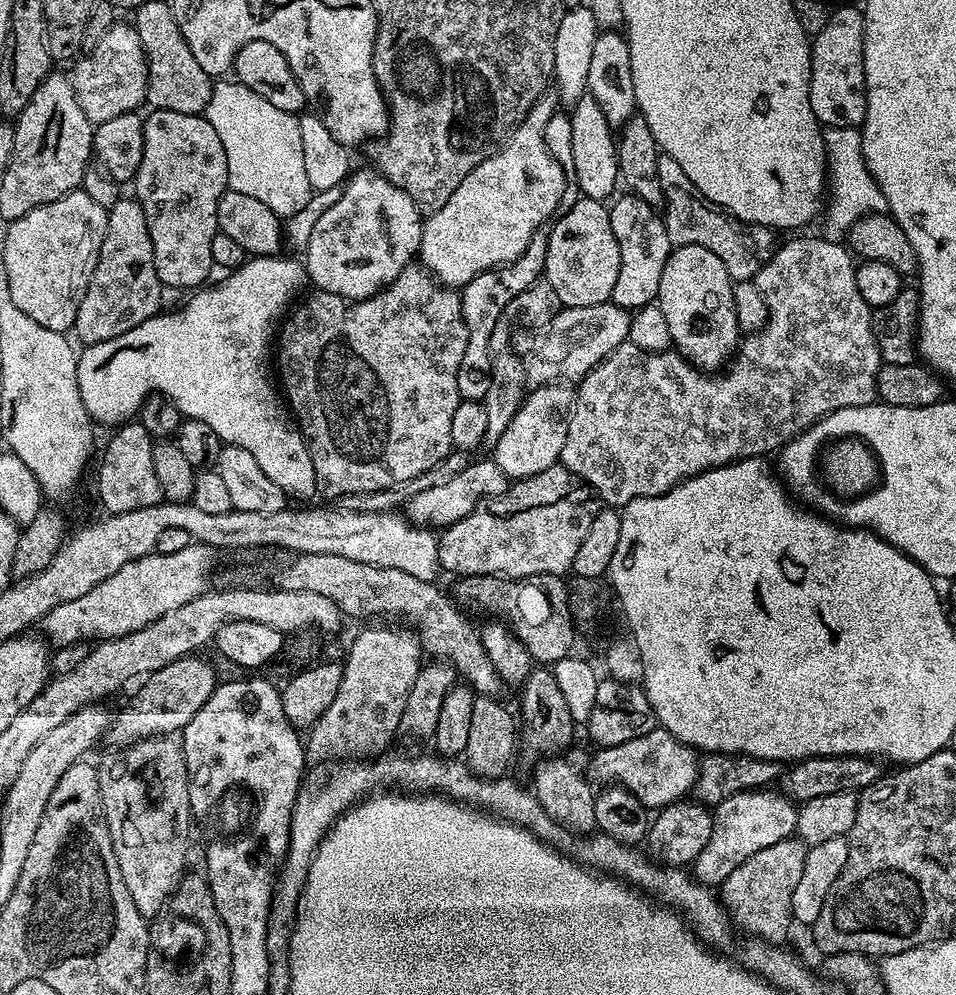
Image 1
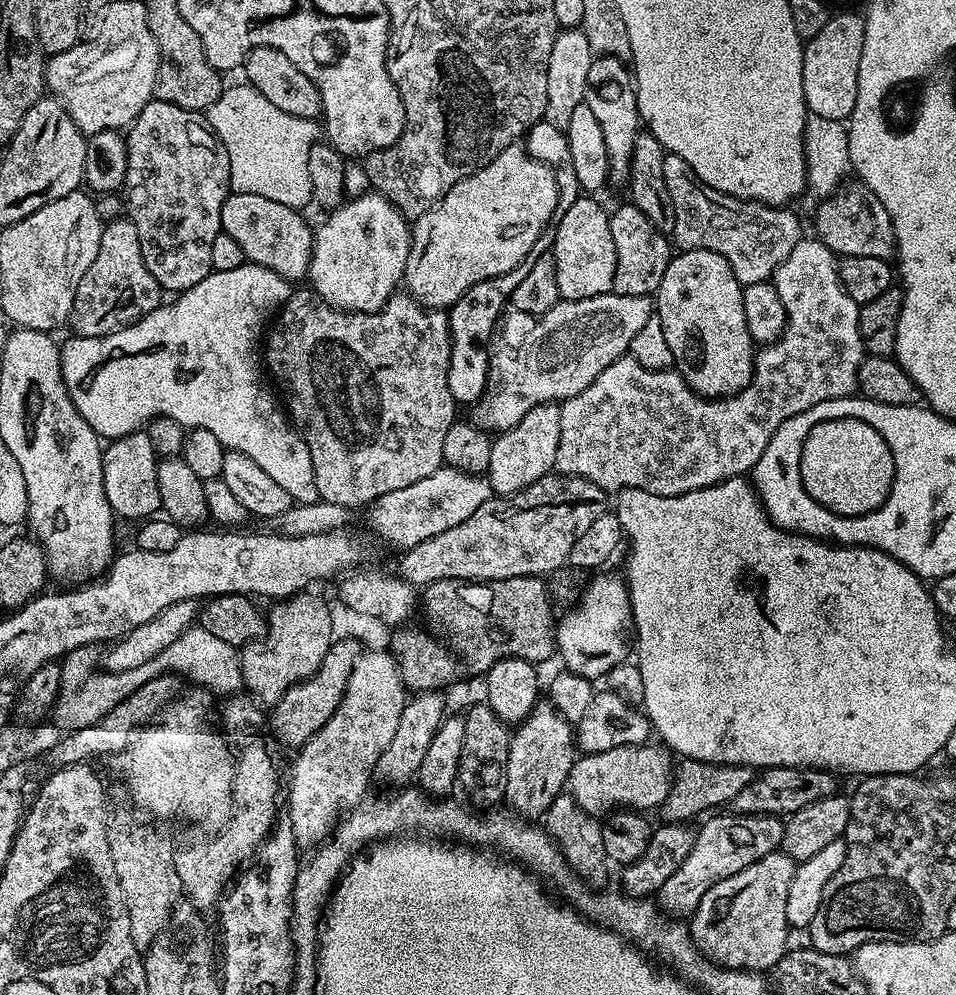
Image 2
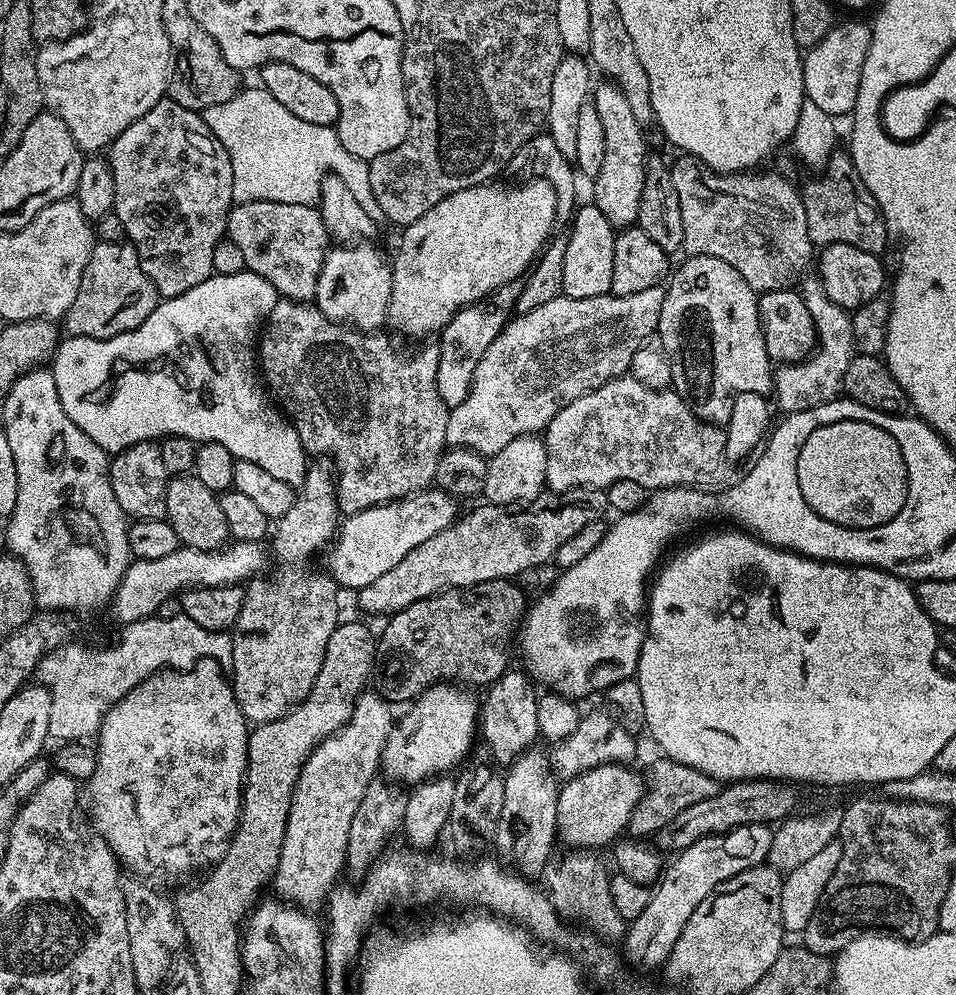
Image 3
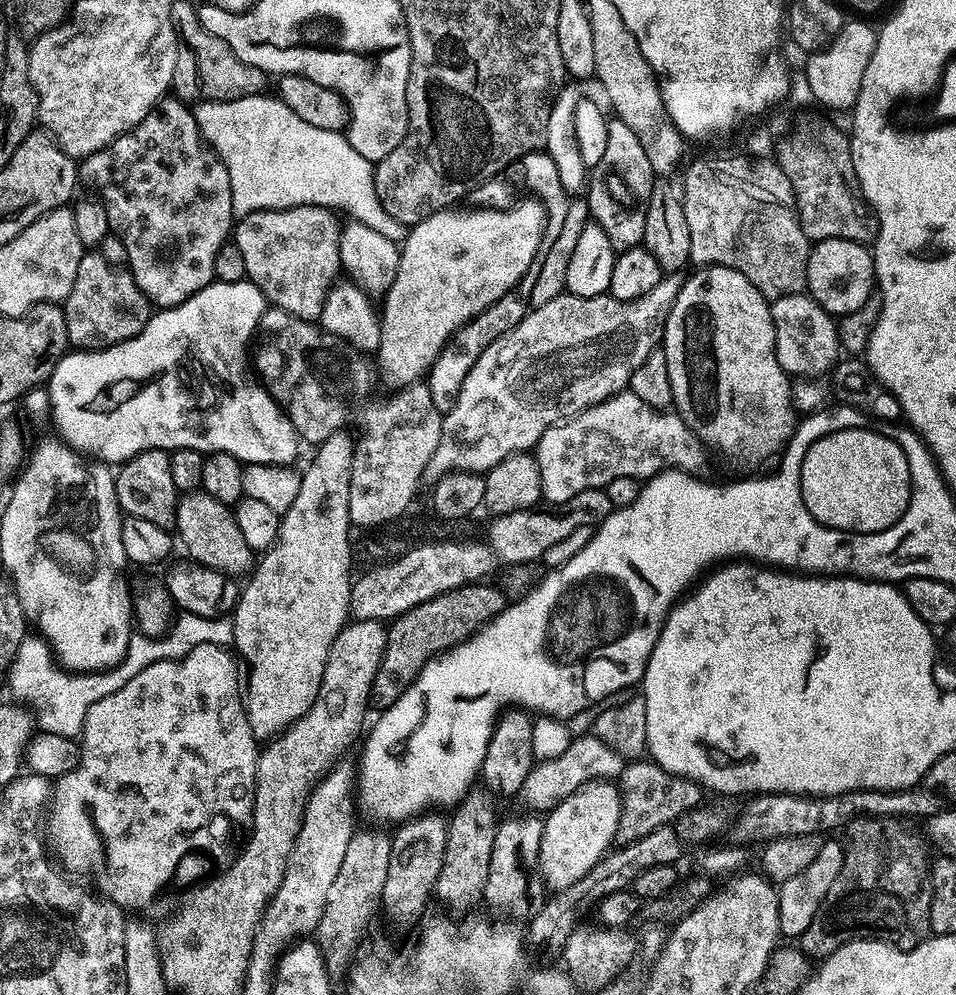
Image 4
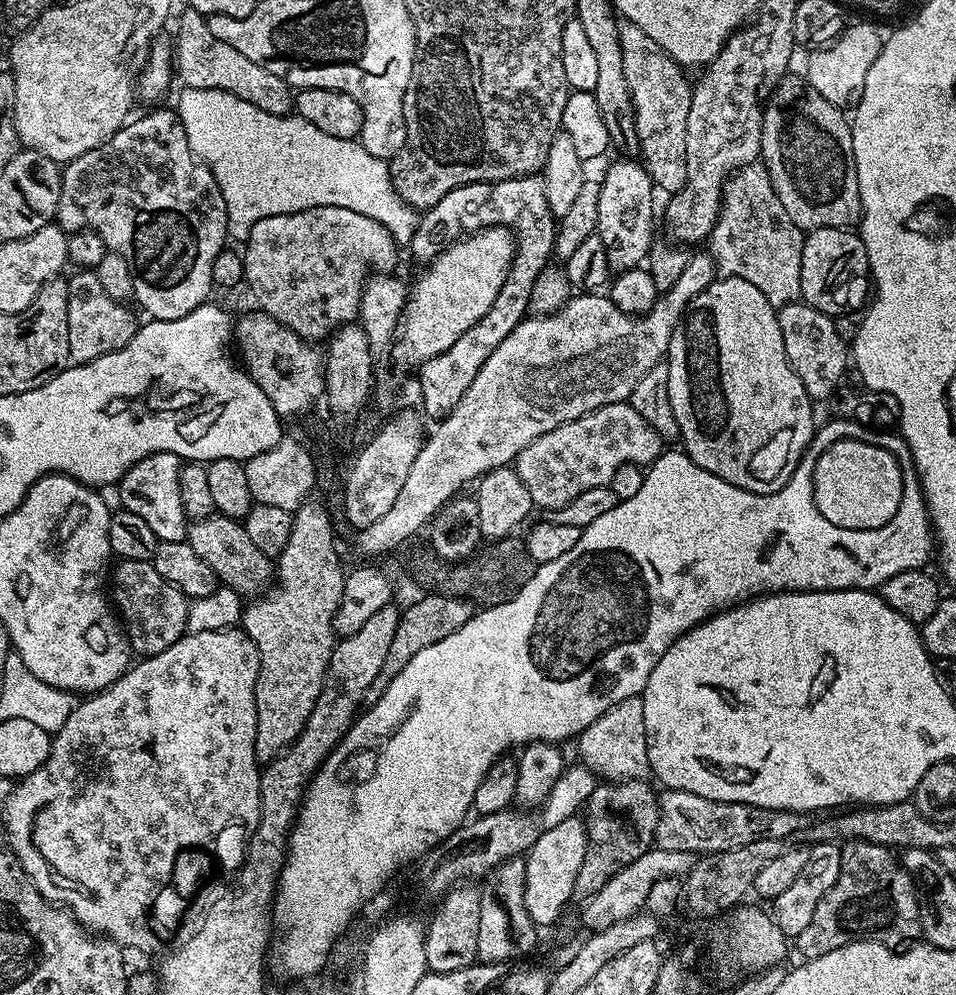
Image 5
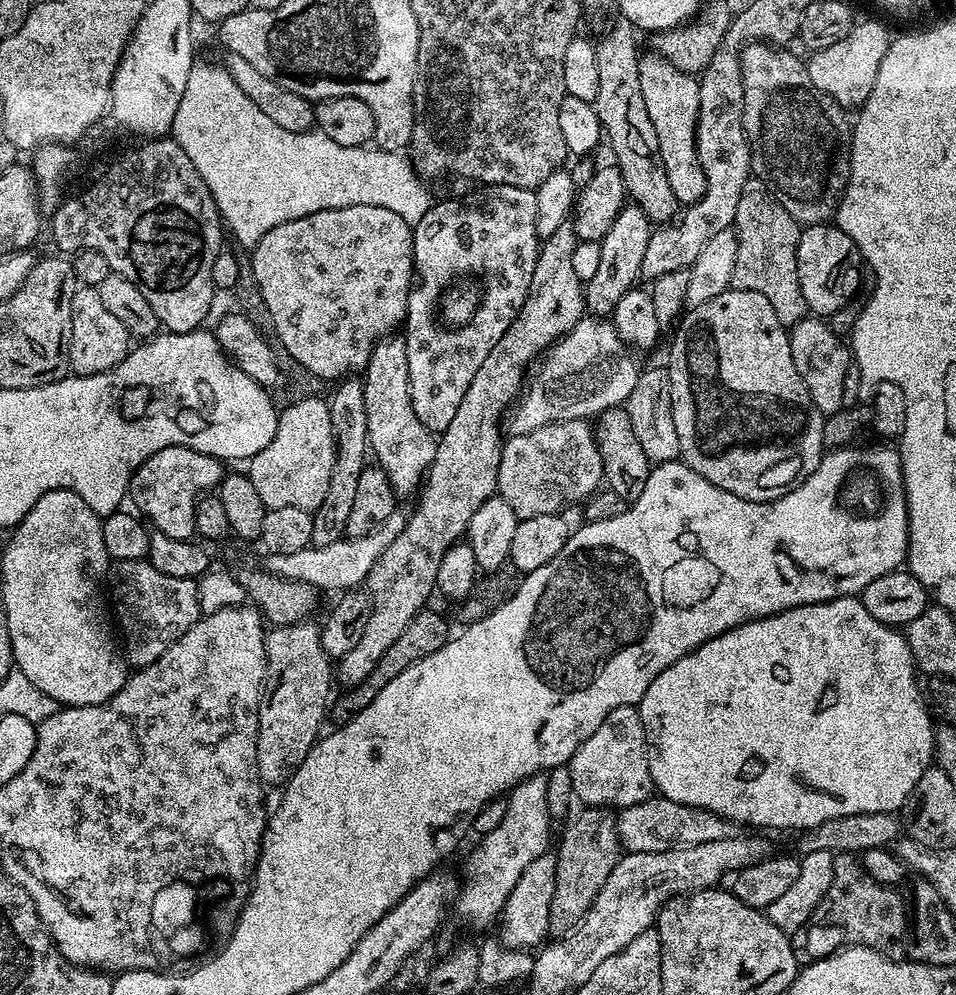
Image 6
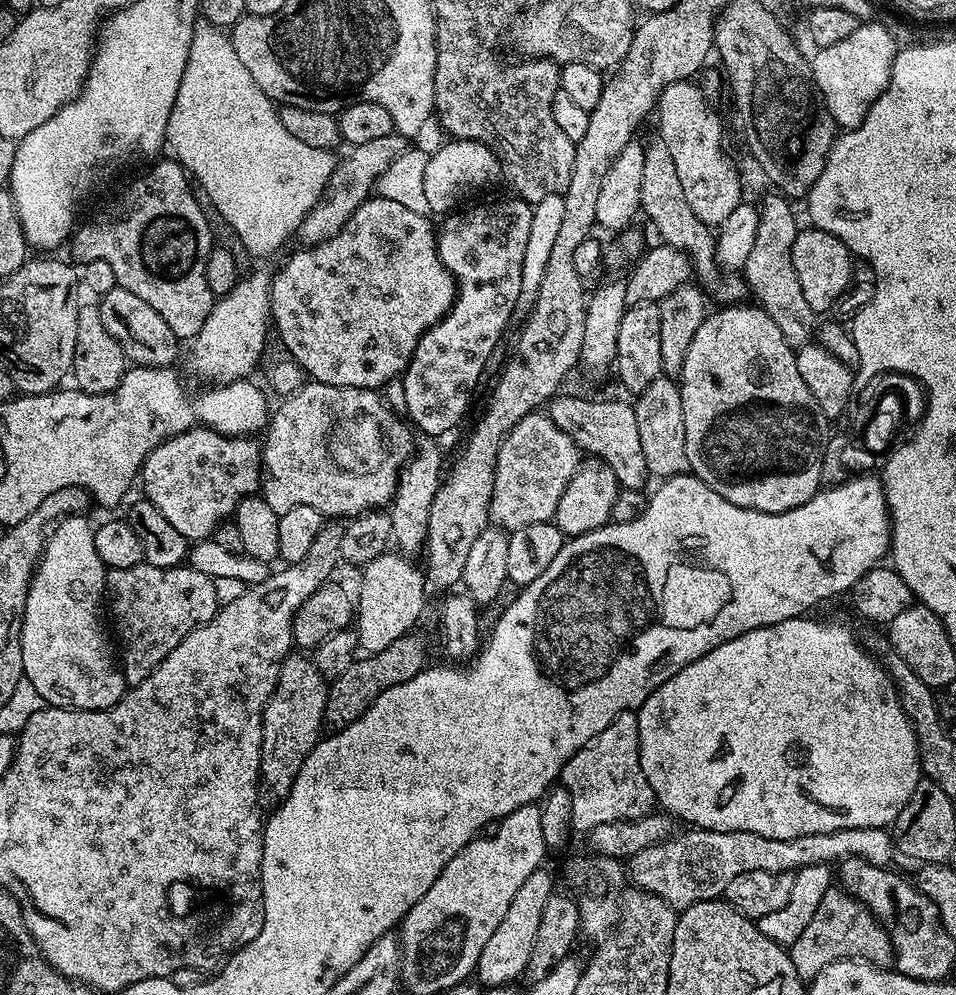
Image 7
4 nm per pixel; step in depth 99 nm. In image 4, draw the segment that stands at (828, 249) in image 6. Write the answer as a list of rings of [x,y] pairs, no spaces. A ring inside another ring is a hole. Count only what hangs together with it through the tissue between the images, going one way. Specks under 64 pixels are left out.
[[[846,238],[817,240],[809,247],[806,266],[807,295],[834,318],[848,316],[868,304],[876,284],[876,267],[871,251],[865,245]]]

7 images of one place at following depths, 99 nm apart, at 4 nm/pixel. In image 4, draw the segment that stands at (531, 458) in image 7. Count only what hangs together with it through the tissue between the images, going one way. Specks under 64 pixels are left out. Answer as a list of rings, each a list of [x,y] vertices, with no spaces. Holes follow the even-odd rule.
[[[625,390],[546,430],[546,434],[542,434],[542,438],[536,443],[534,455],[540,475],[541,497],[549,505],[553,505],[570,502],[570,498],[574,498],[574,494],[582,494],[582,490],[607,489],[614,478],[634,478],[638,482],[644,482],[669,468],[699,473],[699,468],[704,464],[706,449],[704,443],[692,433],[690,426],[686,426],[684,419],[677,416],[675,411],[646,406],[646,402],[638,398],[638,394]]]

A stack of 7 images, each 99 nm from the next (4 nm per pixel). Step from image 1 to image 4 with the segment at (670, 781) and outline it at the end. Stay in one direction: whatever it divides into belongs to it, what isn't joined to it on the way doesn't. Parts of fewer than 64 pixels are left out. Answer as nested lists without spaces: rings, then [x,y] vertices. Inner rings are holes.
[[[595,780],[583,784],[570,798],[558,802],[543,817],[542,844],[540,846],[540,876],[545,889],[553,893],[574,886],[578,878],[590,874],[590,870],[603,858],[613,845],[618,818],[620,817],[620,790],[615,783]]]

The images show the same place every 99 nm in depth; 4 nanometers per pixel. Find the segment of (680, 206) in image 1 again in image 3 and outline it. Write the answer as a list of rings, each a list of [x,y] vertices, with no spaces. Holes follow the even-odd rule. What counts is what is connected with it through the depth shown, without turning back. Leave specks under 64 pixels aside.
[[[680,154],[677,157],[670,167],[674,190],[678,190],[678,206],[682,206],[682,252],[685,257],[709,256],[730,262],[757,294],[792,288],[795,280],[797,283],[809,271],[808,263],[814,260],[814,245],[808,233],[804,198],[799,187],[795,188],[776,172],[713,172],[694,156]]]

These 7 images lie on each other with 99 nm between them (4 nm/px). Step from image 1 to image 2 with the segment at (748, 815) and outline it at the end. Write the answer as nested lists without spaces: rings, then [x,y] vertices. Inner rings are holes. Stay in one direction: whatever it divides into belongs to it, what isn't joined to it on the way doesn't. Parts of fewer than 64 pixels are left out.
[[[724,814],[713,815],[716,817],[697,829],[688,856],[658,891],[659,901],[667,911],[672,910],[670,912],[674,914],[680,912],[682,916],[692,913],[700,902],[701,895],[710,890],[711,886],[716,886],[723,879],[779,849],[784,833],[783,821],[779,817],[720,815]]]

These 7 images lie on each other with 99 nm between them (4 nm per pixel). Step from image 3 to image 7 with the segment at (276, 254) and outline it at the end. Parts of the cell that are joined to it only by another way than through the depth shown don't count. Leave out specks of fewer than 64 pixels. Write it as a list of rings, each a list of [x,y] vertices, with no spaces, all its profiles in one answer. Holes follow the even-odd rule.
[[[376,194],[360,204],[354,214],[350,214],[346,226],[342,226],[338,234],[326,238],[326,242],[321,244],[297,247],[297,252],[285,262],[284,268],[275,269],[272,278],[272,324],[286,344],[286,350],[315,383],[343,388],[383,389],[403,377],[422,334],[426,334],[426,330],[430,330],[452,309],[452,303],[456,300],[456,277],[440,260],[440,251],[436,248],[438,232],[434,224],[432,228],[430,221],[428,216],[414,214],[414,210],[406,210],[406,206],[399,202],[390,202],[388,196]]]

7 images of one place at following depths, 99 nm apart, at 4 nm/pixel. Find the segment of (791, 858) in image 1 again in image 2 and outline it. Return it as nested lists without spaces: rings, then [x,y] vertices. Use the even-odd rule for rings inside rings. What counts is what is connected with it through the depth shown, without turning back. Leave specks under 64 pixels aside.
[[[777,850],[711,886],[704,902],[697,904],[700,913],[691,913],[703,948],[724,963],[741,965],[746,971],[775,968],[790,948],[786,894],[790,891],[790,878],[794,878],[796,865],[797,861],[791,860],[783,850]]]

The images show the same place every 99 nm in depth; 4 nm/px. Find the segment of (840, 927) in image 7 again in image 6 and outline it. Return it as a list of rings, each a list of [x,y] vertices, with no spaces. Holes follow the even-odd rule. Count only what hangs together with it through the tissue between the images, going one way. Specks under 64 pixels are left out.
[[[837,852],[834,855],[834,882],[830,882],[830,890],[826,890],[822,902],[818,902],[818,910],[810,914],[806,926],[791,933],[790,939],[796,963],[803,966],[849,946],[887,949],[887,944],[900,939],[903,941],[909,928],[910,912],[905,897],[897,889],[879,884],[864,869],[857,853]]]

